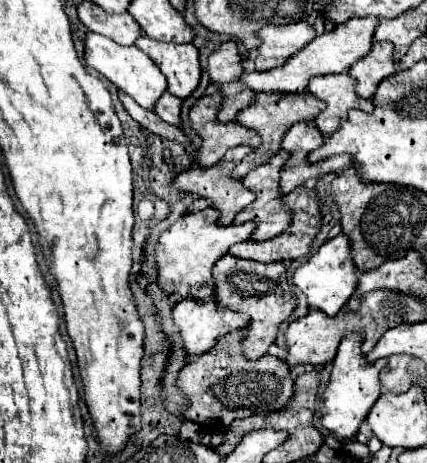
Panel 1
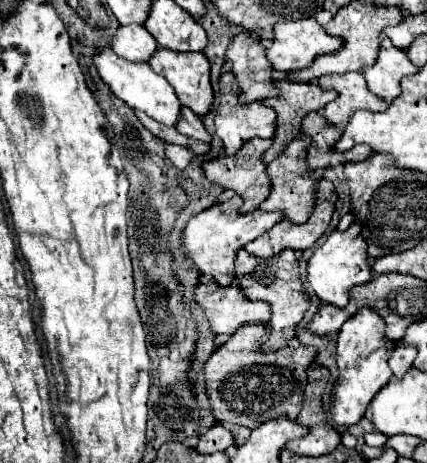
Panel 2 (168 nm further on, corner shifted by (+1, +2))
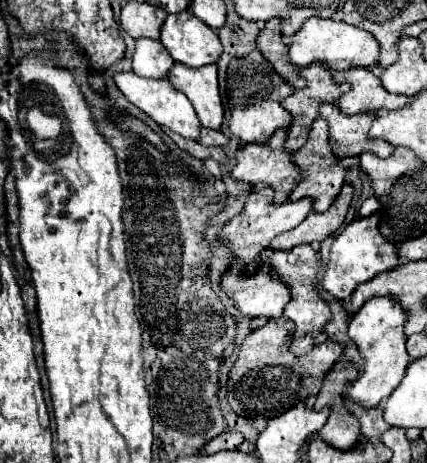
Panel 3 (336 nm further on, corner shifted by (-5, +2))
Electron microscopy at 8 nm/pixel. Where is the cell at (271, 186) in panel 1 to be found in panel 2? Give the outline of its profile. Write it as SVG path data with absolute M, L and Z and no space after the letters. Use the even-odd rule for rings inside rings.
M297 136L281 156L277 156L271 164L267 164L267 176L271 178L271 196L259 204L259 210L283 212L283 218L291 224L303 224L313 210L313 194L317 188L317 180L313 180L313 172L307 168L305 162L305 148L309 146L309 138Z

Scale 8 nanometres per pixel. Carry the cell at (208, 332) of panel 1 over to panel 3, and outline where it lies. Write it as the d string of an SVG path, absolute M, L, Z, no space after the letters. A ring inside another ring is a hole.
M233 262L229 272L223 274L223 290L243 314L255 318L279 318L285 304L291 300L291 292L285 282L281 282L269 266L261 266L259 272L245 276L241 264Z

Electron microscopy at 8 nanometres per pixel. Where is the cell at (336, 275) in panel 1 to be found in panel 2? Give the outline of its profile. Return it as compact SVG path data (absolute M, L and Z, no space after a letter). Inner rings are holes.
M353 222L345 232L331 232L307 262L307 280L323 304L345 308L349 302L349 290L353 286L371 280L371 264L367 260L367 244L361 236L361 224Z

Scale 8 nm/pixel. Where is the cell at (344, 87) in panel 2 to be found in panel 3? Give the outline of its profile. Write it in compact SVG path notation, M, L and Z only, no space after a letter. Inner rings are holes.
M349 68L341 72L333 72L333 80L337 84L351 84L351 90L345 92L337 106L343 114L359 114L359 112L379 112L379 110L397 110L409 104L407 96L389 94L381 80L369 68Z

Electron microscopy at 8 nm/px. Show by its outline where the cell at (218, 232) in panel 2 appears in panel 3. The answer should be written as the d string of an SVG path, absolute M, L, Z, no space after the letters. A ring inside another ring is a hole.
M263 186L255 192L251 192L245 208L241 214L237 214L223 230L221 234L227 238L227 244L229 248L235 252L235 258L243 260L249 268L249 264L259 264L259 254L263 250L269 248L271 240L295 226L299 226L307 214L311 212L313 208L313 200L311 198L303 198L303 200L297 200L297 202L283 202L283 204L275 204L273 202L273 192L271 188Z

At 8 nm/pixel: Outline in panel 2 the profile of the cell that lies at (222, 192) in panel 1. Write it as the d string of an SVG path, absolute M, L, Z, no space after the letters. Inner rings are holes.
M253 138L249 142L243 144L243 148L235 154L235 156L219 156L213 160L207 160L201 164L203 174L207 176L207 180L215 186L221 186L223 190L233 190L237 196L243 198L243 206L241 212L253 212L257 210L257 206L269 196L269 188L271 182L265 174L265 164L261 162L261 154L273 144L273 140L263 140L263 138Z

